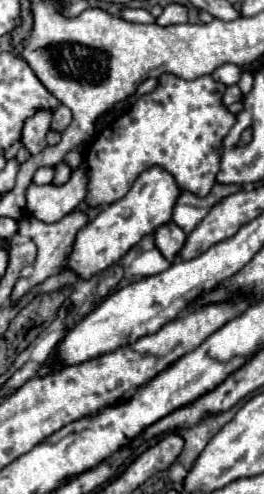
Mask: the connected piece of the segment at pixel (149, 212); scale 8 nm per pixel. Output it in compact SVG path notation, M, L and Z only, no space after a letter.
M154 166L142 172L124 198L108 204L92 222L88 222L82 230L78 230L72 252L68 254L64 268L72 270L82 280L90 280L108 266L120 262L124 254L132 246L136 246L146 234L152 234L156 228L170 222L178 194L180 188L176 186L174 178L162 168Z

